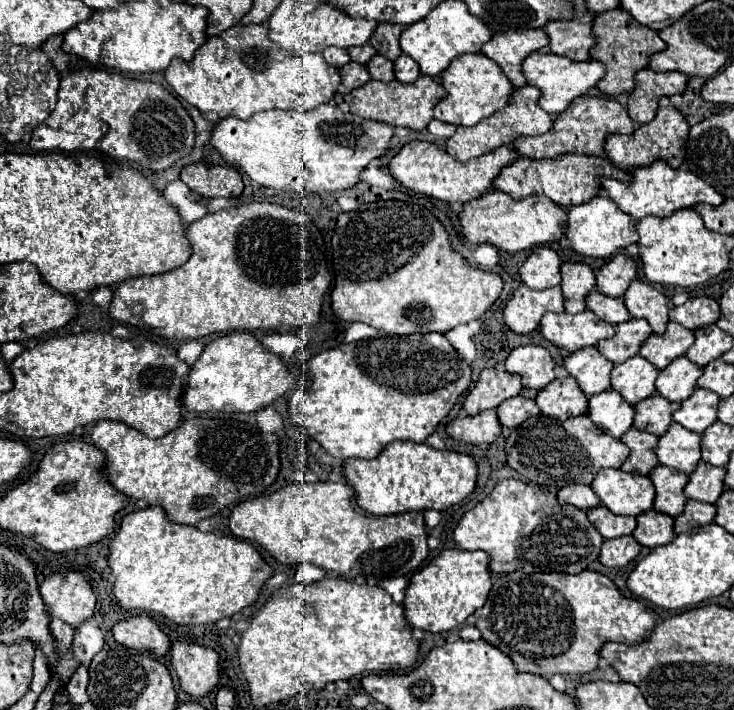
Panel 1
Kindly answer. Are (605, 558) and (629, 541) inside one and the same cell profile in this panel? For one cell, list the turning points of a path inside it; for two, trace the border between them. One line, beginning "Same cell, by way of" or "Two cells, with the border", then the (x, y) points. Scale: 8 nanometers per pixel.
Same cell, by way of (611, 544)

